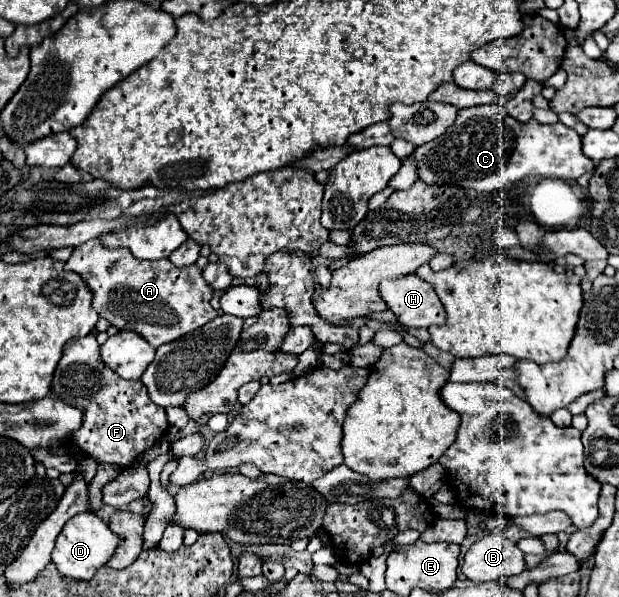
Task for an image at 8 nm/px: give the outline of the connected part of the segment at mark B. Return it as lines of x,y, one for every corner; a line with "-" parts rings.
489,533
465,553
461,571
471,581
493,581
517,575
525,569
525,553
501,533

